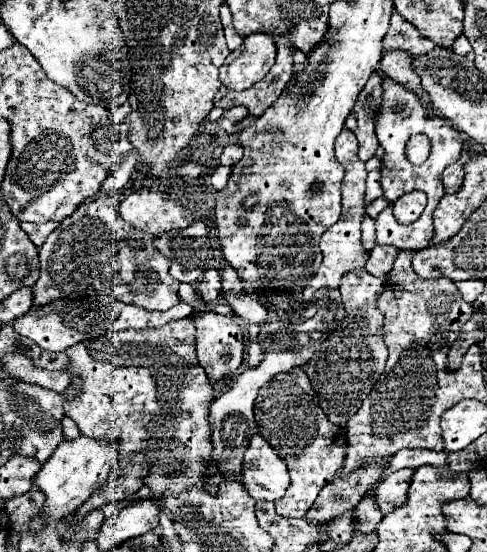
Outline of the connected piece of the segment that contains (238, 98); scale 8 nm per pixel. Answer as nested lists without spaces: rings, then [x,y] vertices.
[[[276,36],[276,64],[274,68],[266,74],[264,80],[248,88],[246,92],[230,92],[228,88],[220,88],[214,96],[214,106],[228,110],[236,104],[242,104],[248,108],[252,116],[260,116],[284,90],[288,80],[292,78],[292,40],[288,36]]]

